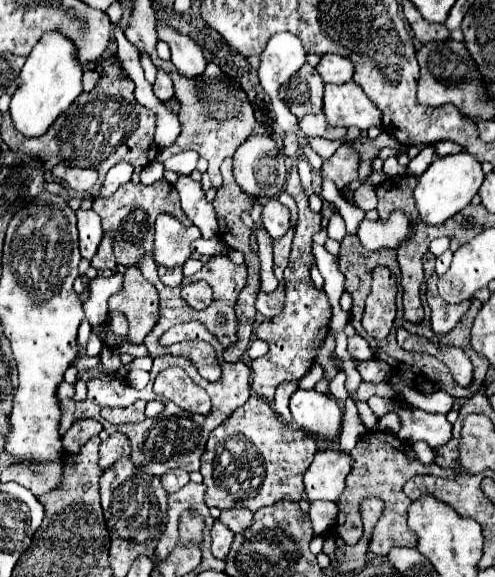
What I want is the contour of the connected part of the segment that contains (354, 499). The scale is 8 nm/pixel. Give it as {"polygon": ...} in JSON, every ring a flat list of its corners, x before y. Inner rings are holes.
{"polygon":[[368,432,356,444,356,448,350,452,350,456,352,456,352,470,346,478,346,488,340,496,340,500,336,502,336,506,338,506,338,518,336,518,338,534,346,542,356,544,356,540,360,540,360,536,364,532,362,516,360,516,362,500,364,498,380,498,384,502,384,512,374,526,370,552,386,556,392,546,416,548,416,534,406,524,406,508,410,504,410,498,404,494,402,486,406,484,408,478,412,478,416,474,432,474,432,476,454,480,457,477,456,470,442,468,438,464,432,464,430,468,422,466,416,452,412,452,412,444,408,444,408,442,404,444,402,440,398,440,398,436,392,436,388,432]]}

